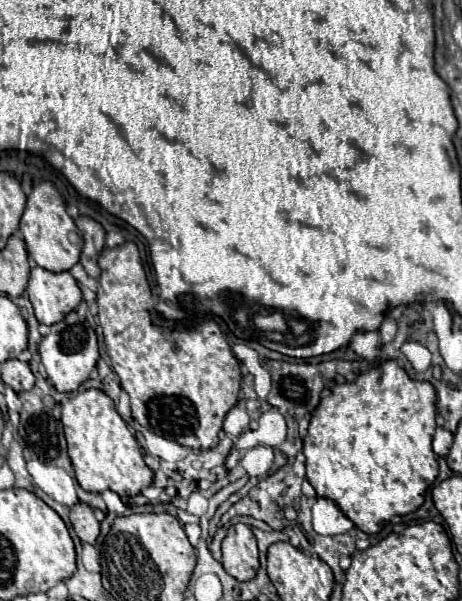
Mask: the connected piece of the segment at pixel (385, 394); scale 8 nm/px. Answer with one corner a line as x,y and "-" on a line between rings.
397,360
379,362
353,382
331,386
303,438
307,480
317,496
335,500
365,534
379,532
391,516
415,512
439,472
431,448
435,400
435,388
429,382
411,380

